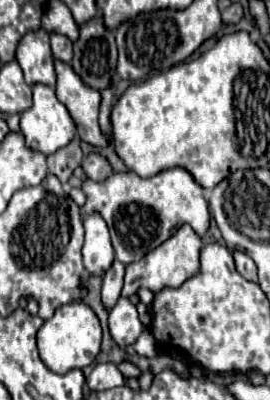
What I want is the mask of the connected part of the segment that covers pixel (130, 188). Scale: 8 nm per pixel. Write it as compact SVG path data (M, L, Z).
M167 169L155 177L141 179L139 175L113 173L107 181L91 181L85 179L81 185L87 201L81 207L81 215L91 215L97 211L111 233L111 243L115 249L115 259L123 265L139 261L145 253L159 247L175 229L183 223L191 225L195 233L205 235L209 229L209 203L203 197L203 189L195 185L193 177L185 169Z

